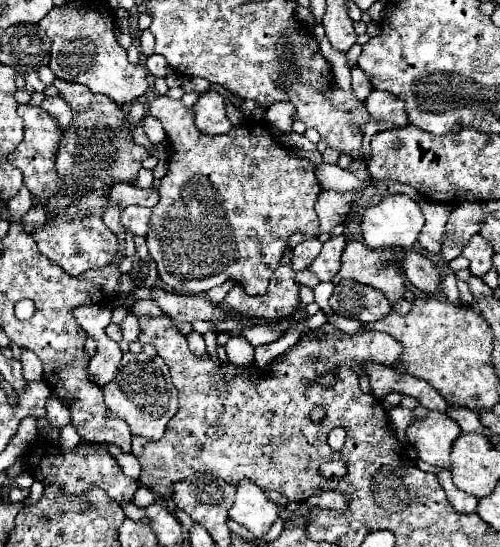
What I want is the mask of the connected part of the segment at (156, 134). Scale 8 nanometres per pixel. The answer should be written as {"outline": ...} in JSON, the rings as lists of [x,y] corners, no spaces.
{"outline":[[[146,117],[144,121],[142,121],[142,127],[144,127],[144,131],[146,131],[146,135],[148,135],[148,139],[152,141],[152,143],[164,143],[166,141],[166,133],[164,133],[164,127],[162,127],[162,123],[158,121],[158,119],[154,119],[154,117]]]}

